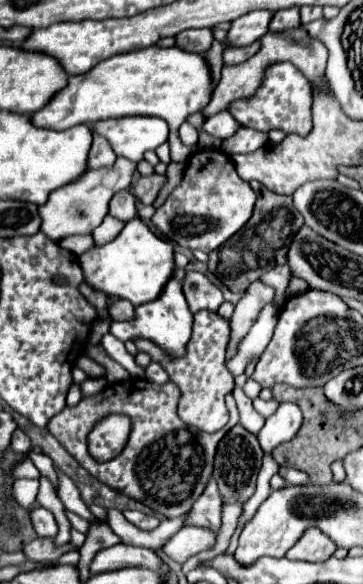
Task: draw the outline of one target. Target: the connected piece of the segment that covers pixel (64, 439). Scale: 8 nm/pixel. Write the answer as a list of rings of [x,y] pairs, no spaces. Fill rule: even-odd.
[[[130,378],[126,382],[106,386],[96,396],[80,400],[80,404],[76,404],[74,408],[64,408],[60,414],[56,414],[56,418],[52,418],[48,430],[94,478],[128,494],[130,498],[144,502],[144,506],[156,510],[158,514],[164,514],[166,518],[174,518],[188,512],[198,496],[204,492],[212,476],[216,446],[224,438],[224,434],[234,424],[238,424],[238,410],[232,394],[226,396],[230,420],[220,432],[214,434],[200,432],[184,424],[176,414],[178,398],[180,390],[174,382],[154,386],[148,380]],[[110,414],[126,414],[132,420],[132,430],[124,450],[116,458],[98,462],[88,452],[88,434],[102,418]]]

